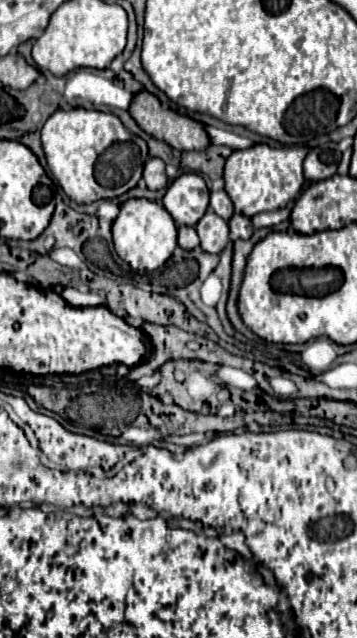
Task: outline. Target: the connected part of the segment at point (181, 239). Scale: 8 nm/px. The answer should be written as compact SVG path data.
M180 227L178 229L178 245L184 249L184 251L192 251L200 245L200 239L198 239L198 233L194 227Z

